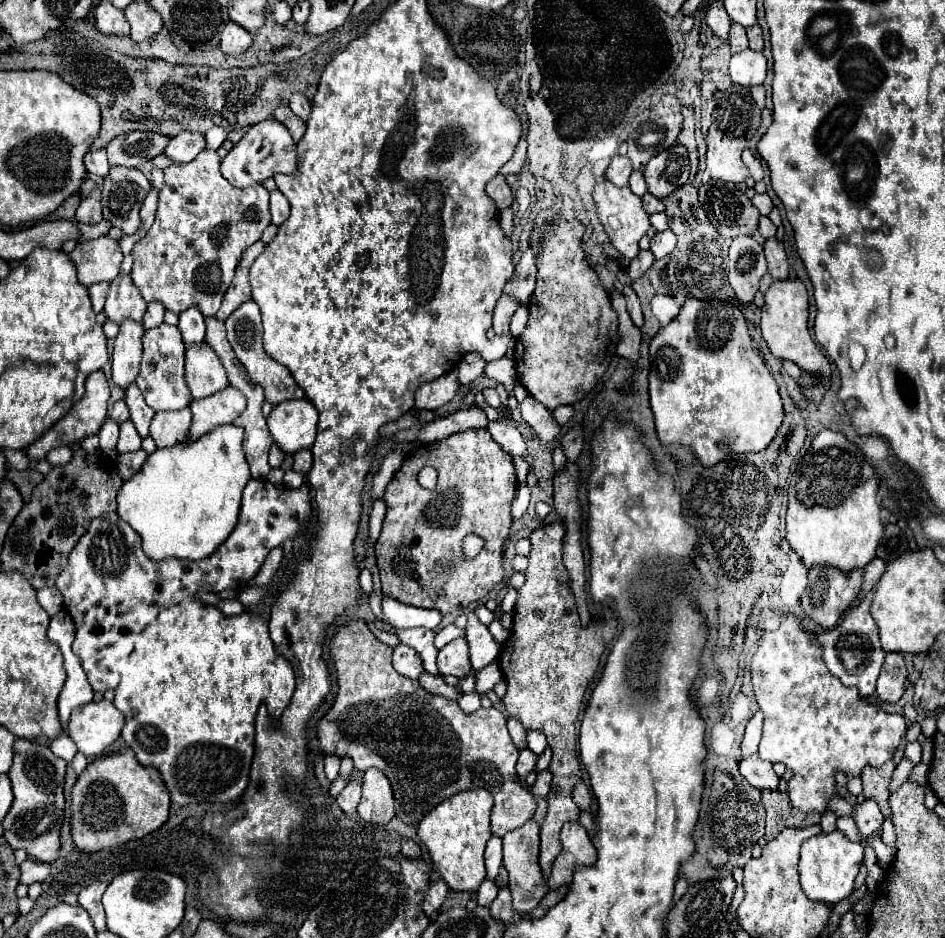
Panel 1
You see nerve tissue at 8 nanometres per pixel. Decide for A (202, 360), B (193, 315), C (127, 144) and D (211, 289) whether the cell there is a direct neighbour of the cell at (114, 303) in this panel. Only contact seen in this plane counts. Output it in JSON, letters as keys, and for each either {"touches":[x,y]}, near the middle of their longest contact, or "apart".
{"A":"apart","B":"apart","C":"apart","D":{"touches":[137,288]}}

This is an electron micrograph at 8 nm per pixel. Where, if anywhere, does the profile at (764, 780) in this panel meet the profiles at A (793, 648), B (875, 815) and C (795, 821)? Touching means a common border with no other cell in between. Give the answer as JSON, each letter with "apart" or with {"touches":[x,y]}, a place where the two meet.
{"A":{"touches":[763,759]},"B":"apart","C":{"touches":[769,789]}}

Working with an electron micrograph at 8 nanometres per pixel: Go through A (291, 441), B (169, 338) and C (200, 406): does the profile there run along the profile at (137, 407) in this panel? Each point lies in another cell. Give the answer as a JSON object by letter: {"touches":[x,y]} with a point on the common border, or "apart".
{"A":"apart","B":{"touches":[144,397]},"C":"apart"}

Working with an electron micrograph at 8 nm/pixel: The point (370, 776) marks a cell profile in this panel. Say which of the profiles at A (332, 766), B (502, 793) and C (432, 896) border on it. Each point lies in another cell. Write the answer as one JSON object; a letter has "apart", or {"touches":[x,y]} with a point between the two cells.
{"A":"apart","B":{"touches":[390,785]},"C":"apart"}

